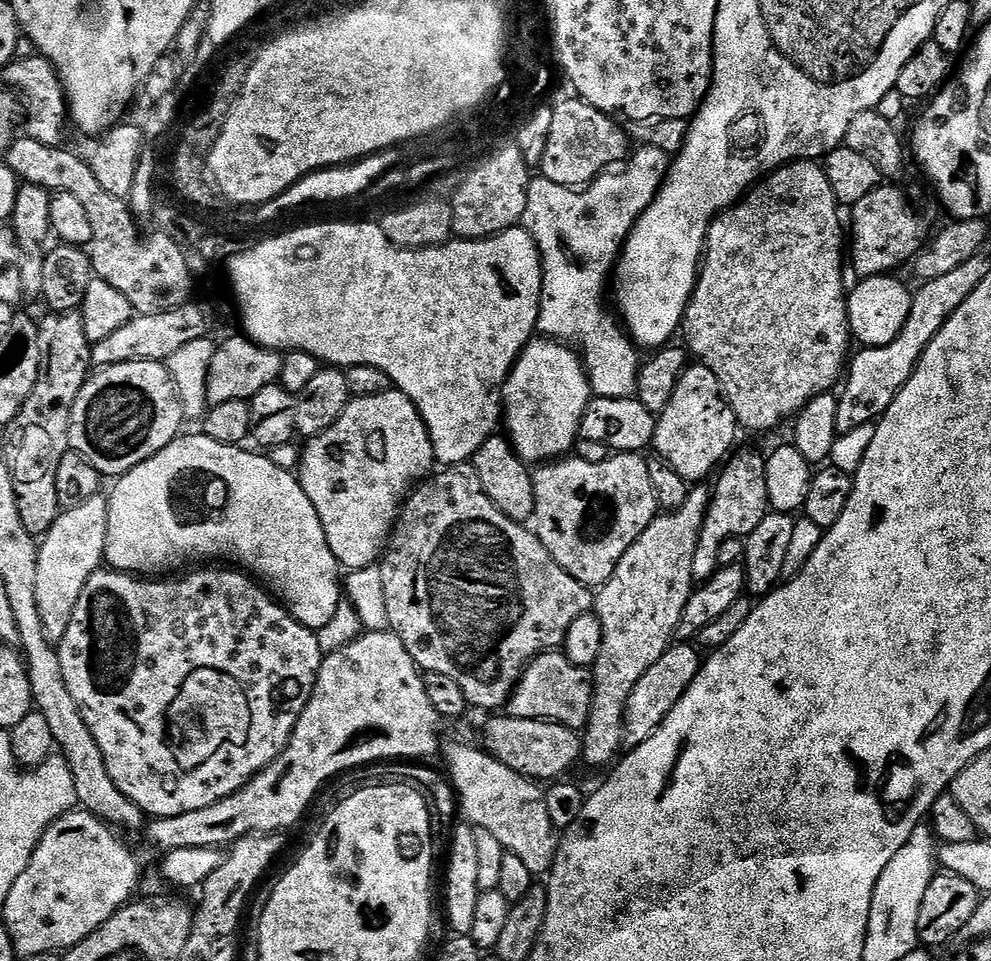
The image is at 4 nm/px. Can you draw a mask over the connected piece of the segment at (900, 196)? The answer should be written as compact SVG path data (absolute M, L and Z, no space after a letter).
M881 186L870 190L862 202L851 205L850 212L850 268L860 278L895 273L895 268L903 264L905 267L920 253L930 236L927 222L916 213L915 206L908 201L900 186Z

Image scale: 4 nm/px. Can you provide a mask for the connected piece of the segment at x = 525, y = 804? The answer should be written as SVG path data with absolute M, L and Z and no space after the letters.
M447 744L443 745L442 756L444 752L444 760L448 763L447 775L458 797L463 819L475 829L494 834L494 838L502 842L505 853L513 853L530 873L542 876L550 872L558 840L547 813L545 791L535 781L494 759L491 752L483 747Z

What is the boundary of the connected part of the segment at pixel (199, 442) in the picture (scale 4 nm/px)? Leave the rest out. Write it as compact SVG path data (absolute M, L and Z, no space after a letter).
M181 434L171 440L165 448L158 450L146 462L134 466L129 472L115 481L116 484L108 496L108 529L106 530L106 546L104 558L109 569L129 574L172 574L175 568L188 564L191 560L208 560L204 562L224 562L220 560L233 560L237 569L243 570L247 575L255 578L285 610L302 626L318 630L334 618L334 610L342 602L342 565L334 558L330 550L330 542L326 542L326 530L322 530L322 522L318 518L318 510L314 510L314 502L306 498L306 490L302 490L299 479L292 472L274 466L274 462L267 455L259 451L247 452L247 447L234 444L214 442L214 438L197 434L187 436Z

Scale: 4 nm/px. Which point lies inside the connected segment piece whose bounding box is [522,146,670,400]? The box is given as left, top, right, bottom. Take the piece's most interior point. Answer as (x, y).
(580, 234)

